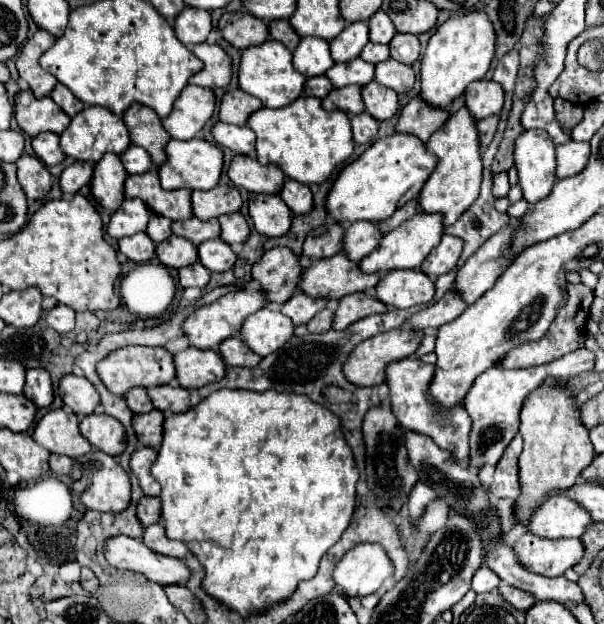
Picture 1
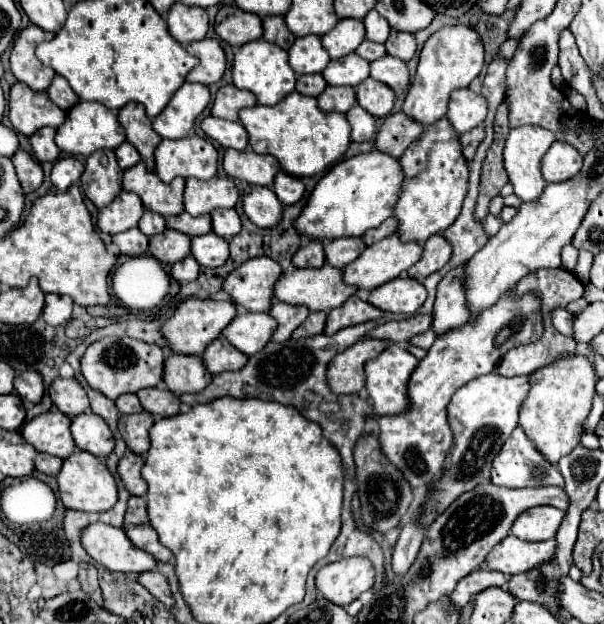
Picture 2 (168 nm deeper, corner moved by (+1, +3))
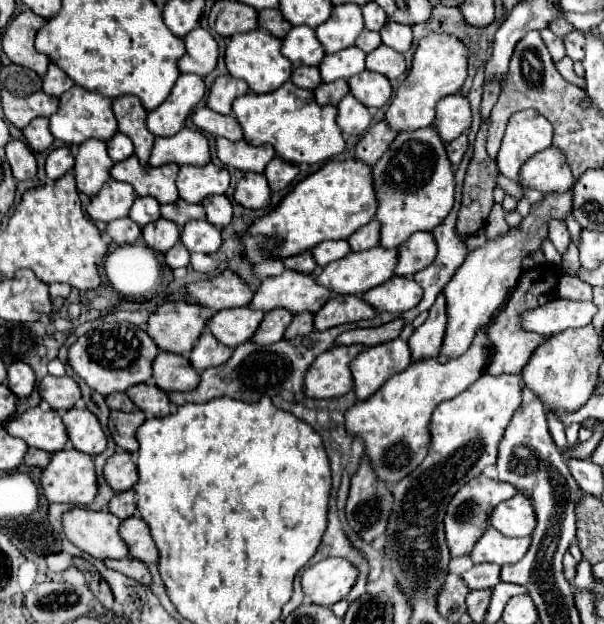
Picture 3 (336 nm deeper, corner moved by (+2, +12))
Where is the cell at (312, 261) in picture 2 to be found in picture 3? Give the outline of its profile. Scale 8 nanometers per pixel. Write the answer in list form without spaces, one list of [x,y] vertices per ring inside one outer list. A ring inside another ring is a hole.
[[[304,252],[304,254],[300,254],[300,256],[290,256],[290,258],[286,258],[286,260],[284,260],[284,266],[286,266],[288,270],[294,270],[294,272],[314,274],[314,270],[316,270],[318,264],[314,262],[314,258],[312,258],[310,252]]]

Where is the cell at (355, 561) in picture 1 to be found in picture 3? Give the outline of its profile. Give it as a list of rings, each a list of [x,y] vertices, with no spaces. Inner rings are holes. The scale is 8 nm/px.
[[[324,558],[300,576],[302,590],[312,604],[332,606],[344,600],[358,578],[358,570],[342,558]]]

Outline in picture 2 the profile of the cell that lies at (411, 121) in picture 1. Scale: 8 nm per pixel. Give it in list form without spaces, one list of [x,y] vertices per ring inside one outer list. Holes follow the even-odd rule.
[[[399,111],[385,119],[381,131],[377,133],[375,147],[393,157],[401,157],[401,153],[405,153],[405,149],[421,133],[423,133],[423,125],[417,125],[417,121],[409,121],[409,117],[405,117],[405,113]]]

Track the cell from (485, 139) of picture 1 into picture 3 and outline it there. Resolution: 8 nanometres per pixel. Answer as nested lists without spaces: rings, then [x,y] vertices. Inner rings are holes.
[[[462,134],[462,136],[458,136],[456,140],[452,140],[452,142],[446,144],[448,160],[450,160],[452,166],[458,166],[458,164],[460,164],[460,160],[462,160],[462,156],[464,156],[464,152],[466,152],[466,146],[468,146],[466,134]]]

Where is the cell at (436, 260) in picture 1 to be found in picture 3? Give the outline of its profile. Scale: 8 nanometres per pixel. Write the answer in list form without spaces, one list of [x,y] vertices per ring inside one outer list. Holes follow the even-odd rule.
[[[416,232],[398,248],[398,262],[394,268],[396,276],[412,276],[418,270],[432,264],[436,258],[436,242],[430,232]]]

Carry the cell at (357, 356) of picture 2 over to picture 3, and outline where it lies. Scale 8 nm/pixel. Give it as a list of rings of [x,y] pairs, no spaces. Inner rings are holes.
[[[332,346],[320,354],[304,376],[304,394],[308,398],[338,398],[354,386],[350,362],[364,346]]]

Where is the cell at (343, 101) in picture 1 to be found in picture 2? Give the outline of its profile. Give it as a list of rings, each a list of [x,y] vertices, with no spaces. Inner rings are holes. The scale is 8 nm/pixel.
[[[327,87],[321,97],[317,97],[319,107],[323,111],[337,111],[337,113],[347,113],[355,103],[355,89],[353,87]]]

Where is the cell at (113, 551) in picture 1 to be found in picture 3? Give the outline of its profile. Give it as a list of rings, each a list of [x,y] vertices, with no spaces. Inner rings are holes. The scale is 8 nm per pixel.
[[[72,508],[64,512],[62,528],[66,538],[88,552],[94,558],[124,558],[128,556],[128,548],[124,548],[124,540],[118,534],[120,520],[104,510],[88,510],[88,508]]]

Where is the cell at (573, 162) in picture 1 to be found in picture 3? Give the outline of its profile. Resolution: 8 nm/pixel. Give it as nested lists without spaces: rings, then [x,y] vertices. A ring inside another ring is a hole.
[[[546,148],[524,162],[518,178],[522,188],[538,190],[540,194],[568,192],[574,186],[574,176],[558,148]]]

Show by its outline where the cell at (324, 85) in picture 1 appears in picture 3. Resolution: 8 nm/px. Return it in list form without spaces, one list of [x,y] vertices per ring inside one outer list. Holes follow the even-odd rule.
[[[300,66],[292,72],[292,82],[300,88],[308,88],[308,90],[314,90],[316,86],[322,84],[322,78],[320,78],[320,72],[318,68],[308,68],[308,66]]]

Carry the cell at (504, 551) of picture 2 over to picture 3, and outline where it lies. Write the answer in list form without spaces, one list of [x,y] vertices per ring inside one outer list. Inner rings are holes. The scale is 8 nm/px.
[[[492,526],[486,528],[484,536],[476,542],[476,546],[470,552],[470,558],[474,564],[492,562],[492,564],[514,564],[518,562],[530,546],[528,538],[508,538],[500,532],[496,532]]]

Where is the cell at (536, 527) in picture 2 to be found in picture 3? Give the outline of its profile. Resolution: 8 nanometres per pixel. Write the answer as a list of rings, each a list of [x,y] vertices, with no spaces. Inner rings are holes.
[[[512,496],[498,504],[490,514],[490,526],[504,536],[530,536],[536,526],[536,516],[526,496]]]

